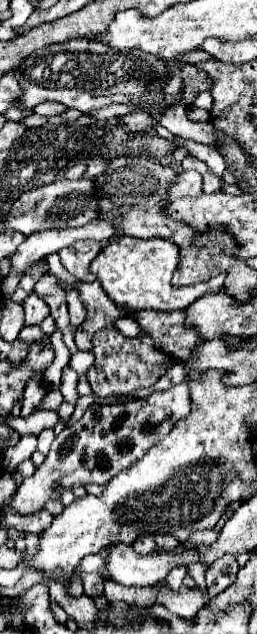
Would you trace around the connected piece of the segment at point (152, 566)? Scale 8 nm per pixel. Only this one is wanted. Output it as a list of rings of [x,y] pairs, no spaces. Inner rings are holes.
[[[118,543],[112,553],[108,555],[106,559],[106,567],[102,569],[102,575],[110,581],[116,581],[116,583],[122,583],[122,585],[154,585],[158,581],[162,581],[172,567],[176,565],[188,565],[188,563],[196,563],[202,559],[202,553],[198,551],[198,547],[194,545],[184,545],[184,543],[178,543],[176,547],[172,549],[166,549],[166,551],[154,551],[150,555],[138,555],[134,551],[132,545],[124,545],[124,543]]]

